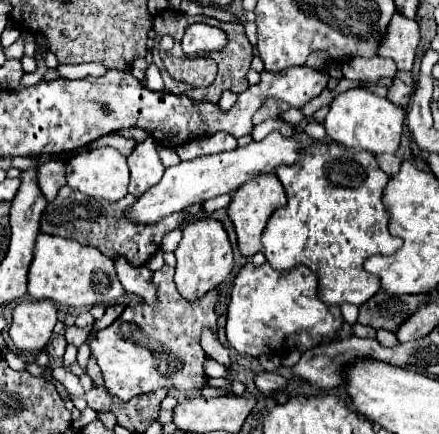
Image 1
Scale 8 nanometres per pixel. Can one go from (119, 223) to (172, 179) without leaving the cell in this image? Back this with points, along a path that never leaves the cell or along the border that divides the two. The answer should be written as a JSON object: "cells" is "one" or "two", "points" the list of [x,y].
{"cells":"two","points":[[137,198],[131,208],[127,210],[127,216],[134,223],[146,225],[158,223],[164,217],[183,211],[192,205],[201,204]]}

